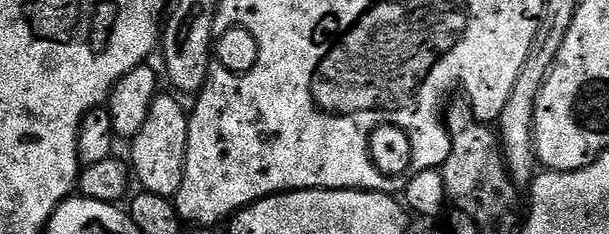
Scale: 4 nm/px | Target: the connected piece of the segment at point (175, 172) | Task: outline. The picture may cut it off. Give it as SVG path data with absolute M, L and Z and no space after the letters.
M162 92L152 100L152 108L148 108L148 120L144 120L144 128L140 128L140 132L129 143L128 162L137 185L139 182L142 185L139 187L145 193L173 199L184 180L190 119L187 107L182 107L177 102L179 99L173 93L170 94Z

